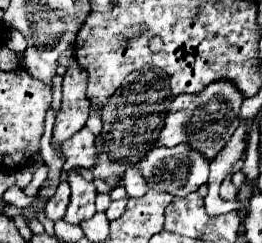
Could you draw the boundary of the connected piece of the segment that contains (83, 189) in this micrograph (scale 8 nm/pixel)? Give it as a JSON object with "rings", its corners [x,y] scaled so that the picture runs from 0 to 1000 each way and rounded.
{"rings":[[[290,704],[260,712],[260,753],[267,753],[267,778],[275,778],[275,811],[267,811],[267,844],[260,844],[237,909],[298,926],[298,918],[344,901],[366,877],[366,860],[359,860],[366,794],[359,794],[351,745],[313,737]]]}

